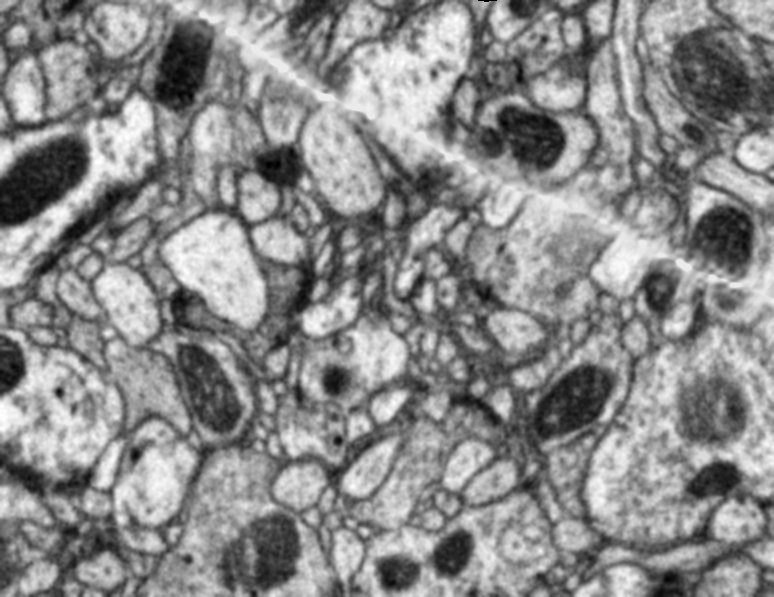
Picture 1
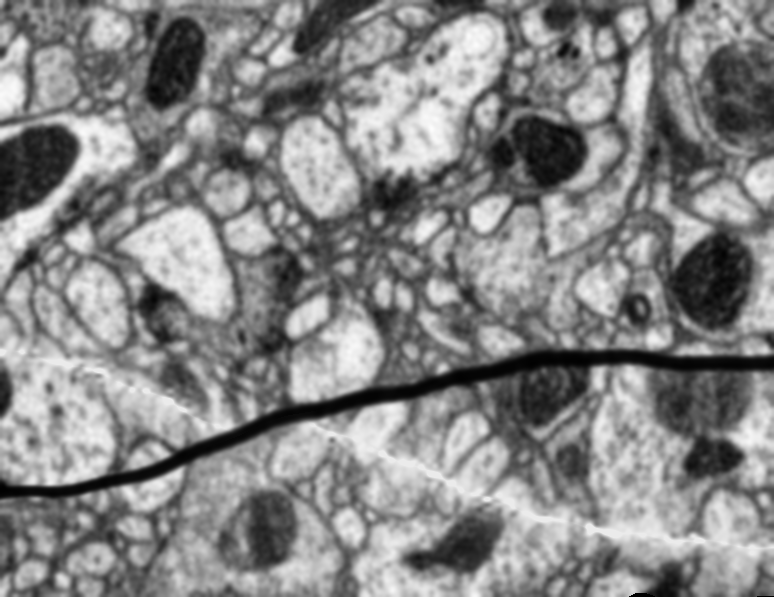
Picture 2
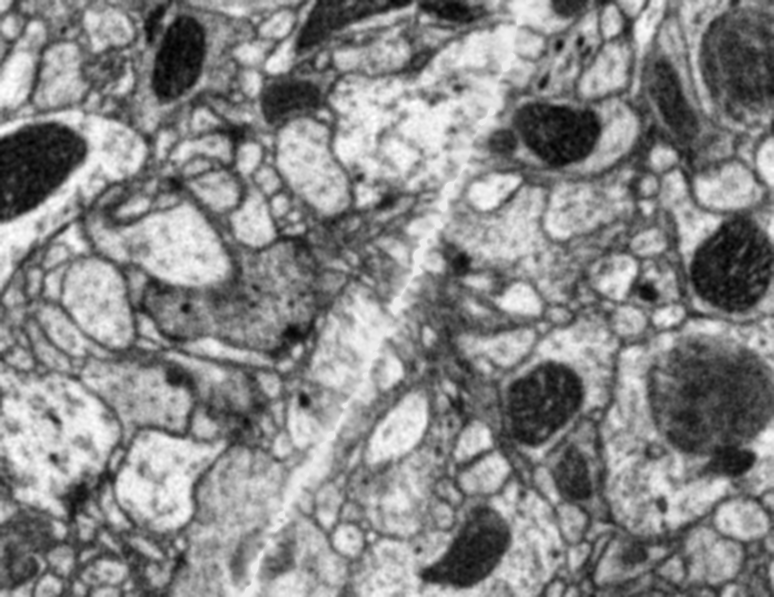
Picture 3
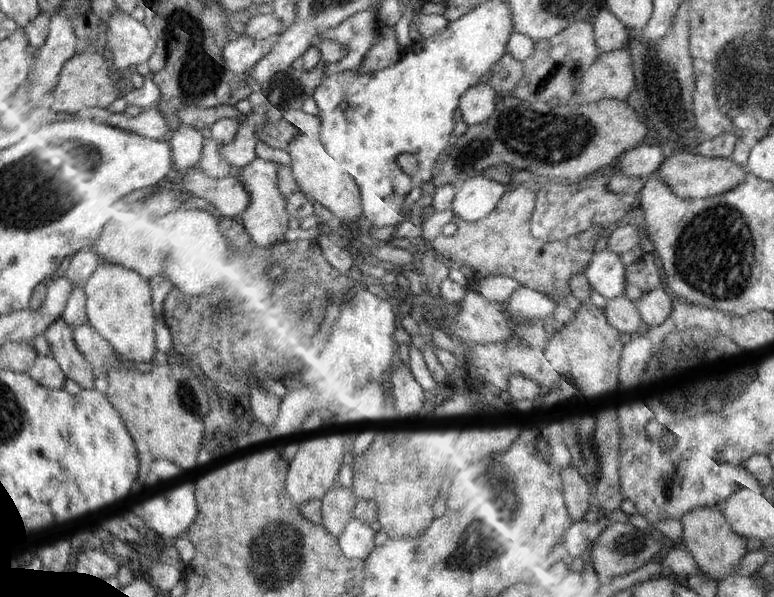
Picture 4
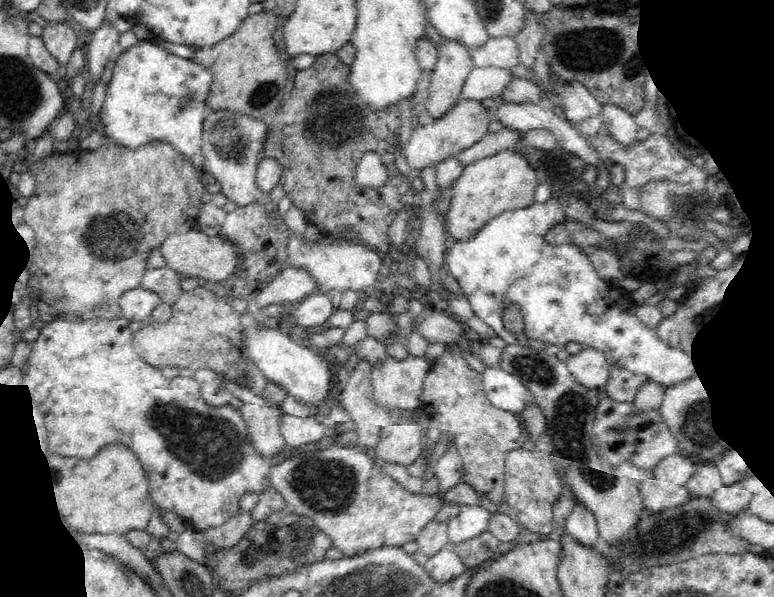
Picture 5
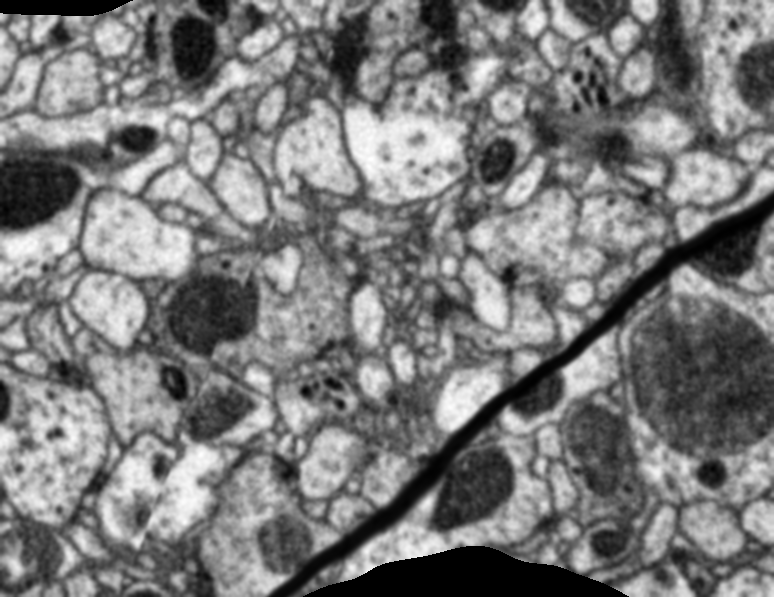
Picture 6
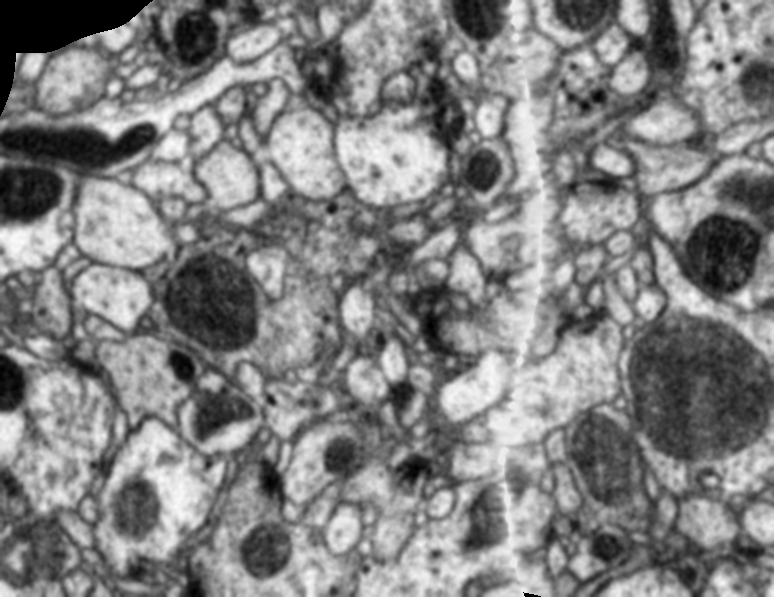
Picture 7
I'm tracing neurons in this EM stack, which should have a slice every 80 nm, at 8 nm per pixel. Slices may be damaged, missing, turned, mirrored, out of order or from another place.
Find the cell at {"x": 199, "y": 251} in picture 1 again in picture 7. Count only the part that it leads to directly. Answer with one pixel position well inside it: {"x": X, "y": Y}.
{"x": 119, "y": 228}

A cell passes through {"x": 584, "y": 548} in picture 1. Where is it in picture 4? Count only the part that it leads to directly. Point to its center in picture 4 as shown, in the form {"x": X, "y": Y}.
{"x": 577, "y": 494}

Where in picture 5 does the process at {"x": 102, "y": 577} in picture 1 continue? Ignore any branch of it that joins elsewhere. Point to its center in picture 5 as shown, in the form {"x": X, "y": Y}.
{"x": 60, "y": 41}

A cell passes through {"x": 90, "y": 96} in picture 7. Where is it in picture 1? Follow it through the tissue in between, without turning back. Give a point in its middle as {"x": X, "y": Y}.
{"x": 71, "y": 73}

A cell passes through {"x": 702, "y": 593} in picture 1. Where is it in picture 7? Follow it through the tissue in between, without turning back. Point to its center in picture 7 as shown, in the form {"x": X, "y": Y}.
{"x": 707, "y": 522}

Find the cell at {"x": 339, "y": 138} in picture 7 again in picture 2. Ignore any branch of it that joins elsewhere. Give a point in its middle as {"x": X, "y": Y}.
{"x": 406, "y": 120}

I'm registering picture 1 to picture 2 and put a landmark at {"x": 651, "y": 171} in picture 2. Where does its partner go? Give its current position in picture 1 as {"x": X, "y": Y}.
{"x": 645, "y": 145}

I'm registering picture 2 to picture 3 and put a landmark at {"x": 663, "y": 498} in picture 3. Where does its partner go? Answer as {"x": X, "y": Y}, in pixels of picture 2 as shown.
{"x": 658, "y": 494}

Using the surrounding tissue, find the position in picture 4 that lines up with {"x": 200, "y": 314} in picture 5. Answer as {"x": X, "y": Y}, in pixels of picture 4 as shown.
{"x": 382, "y": 465}

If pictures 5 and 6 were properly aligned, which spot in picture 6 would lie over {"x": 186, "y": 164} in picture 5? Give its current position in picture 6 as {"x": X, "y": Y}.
{"x": 230, "y": 460}

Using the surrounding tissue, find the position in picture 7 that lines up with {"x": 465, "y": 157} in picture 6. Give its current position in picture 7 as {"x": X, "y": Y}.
{"x": 452, "y": 167}

